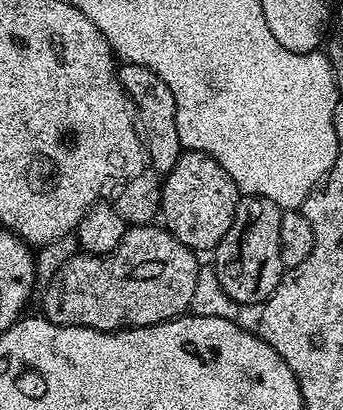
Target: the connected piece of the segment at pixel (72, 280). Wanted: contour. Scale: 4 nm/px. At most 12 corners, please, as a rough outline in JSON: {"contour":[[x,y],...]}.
{"contour":[[162,225],[80,252],[53,324],[125,330],[190,311],[201,265]]}

